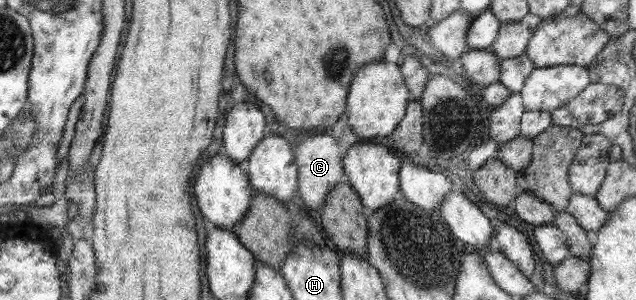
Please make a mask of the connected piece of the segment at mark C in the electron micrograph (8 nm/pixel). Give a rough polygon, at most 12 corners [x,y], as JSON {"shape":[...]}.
{"shape":[[326,132],[294,146],[296,192],[316,211],[342,178]]}

